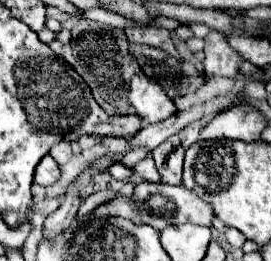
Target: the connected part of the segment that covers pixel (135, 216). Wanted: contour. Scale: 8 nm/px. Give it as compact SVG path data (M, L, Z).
M141 182L135 186L135 192L131 198L125 196L115 196L111 204L103 204L93 212L95 218L103 216L123 216L135 224L149 224L155 230L163 230L165 226L173 224L201 224L201 226L211 226L211 220L215 218L213 208L209 202L203 202L193 190L187 190L185 186L169 186L169 184L153 184L153 182Z

